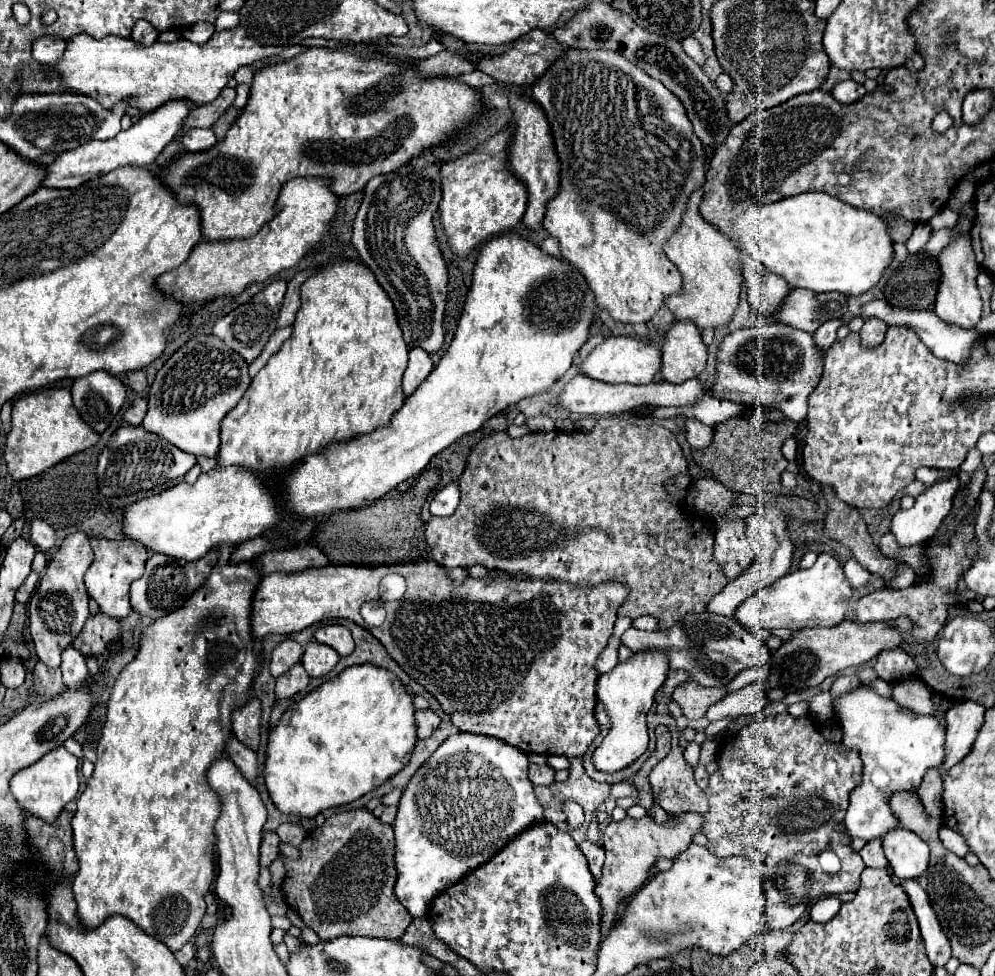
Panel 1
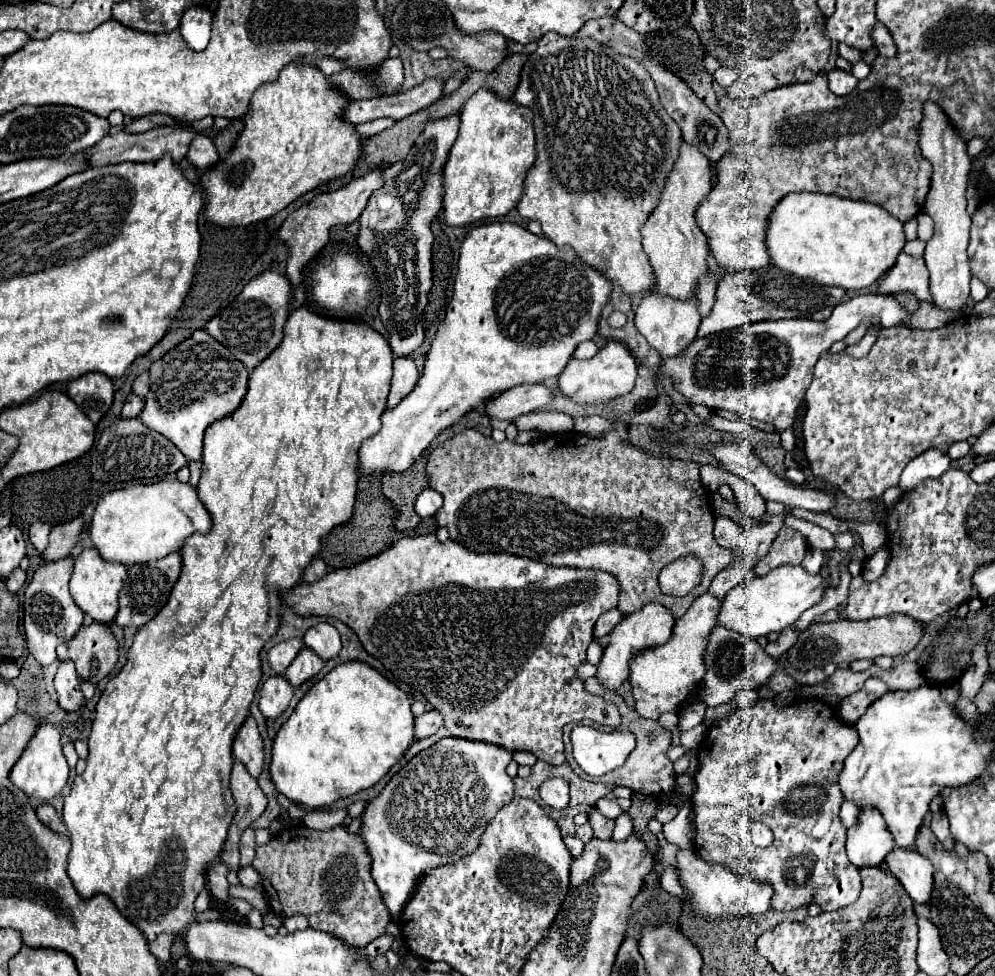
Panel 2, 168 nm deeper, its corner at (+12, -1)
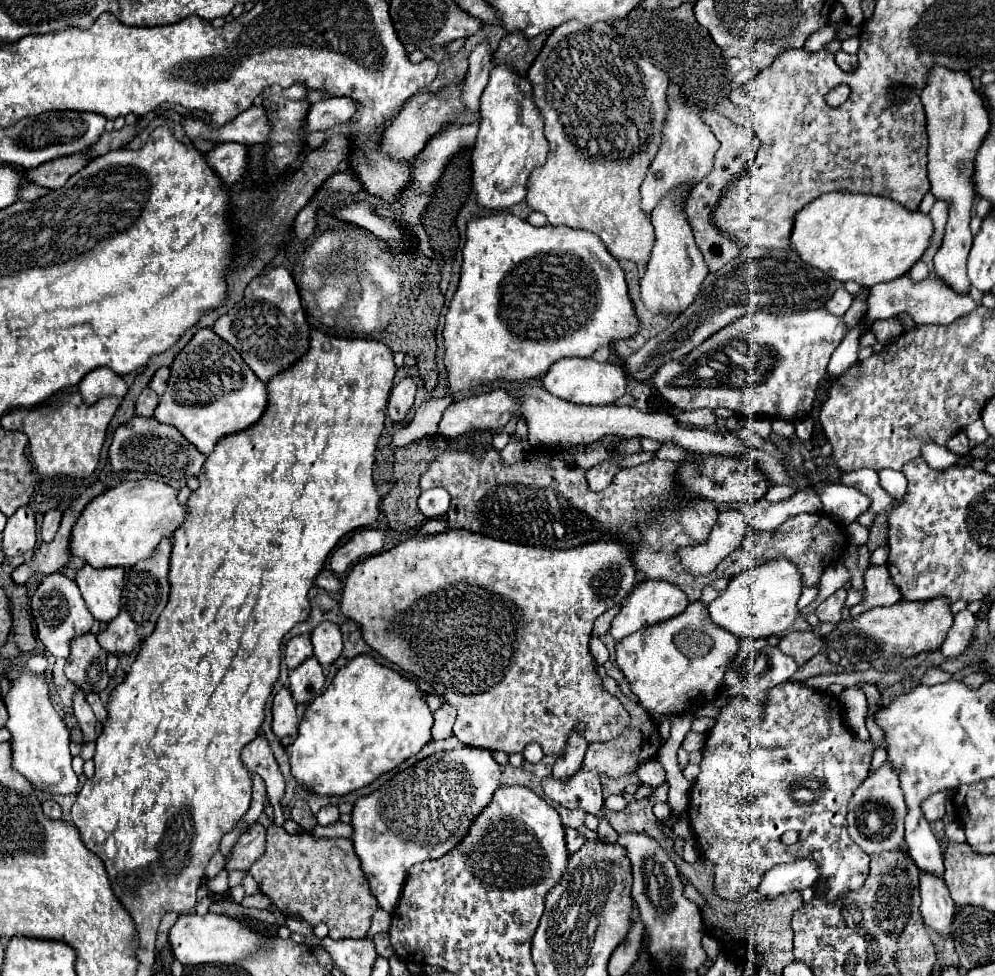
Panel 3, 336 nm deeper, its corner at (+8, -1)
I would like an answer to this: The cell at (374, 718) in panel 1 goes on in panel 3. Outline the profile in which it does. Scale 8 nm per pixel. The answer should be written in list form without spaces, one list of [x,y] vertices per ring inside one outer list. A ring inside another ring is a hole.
[[[362,654],[342,666],[332,684],[308,704],[298,726],[298,736],[288,748],[290,772],[300,786],[318,796],[344,796],[372,784],[384,772],[390,772],[400,762],[416,756],[420,748],[430,742],[430,728],[432,712],[426,704],[426,696],[416,688],[416,684],[378,664],[372,656]]]

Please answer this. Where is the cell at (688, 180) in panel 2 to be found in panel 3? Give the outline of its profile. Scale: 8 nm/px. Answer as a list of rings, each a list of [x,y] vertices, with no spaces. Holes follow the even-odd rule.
[[[668,98],[668,104],[670,104],[670,112],[666,118],[660,152],[656,154],[656,158],[648,170],[648,176],[642,182],[640,210],[648,216],[668,194],[672,194],[672,192],[686,194],[696,184],[700,184],[712,172],[714,154],[718,150],[716,136],[708,130],[708,126],[700,120],[700,116],[694,110],[684,106],[684,102],[680,102],[680,100]]]

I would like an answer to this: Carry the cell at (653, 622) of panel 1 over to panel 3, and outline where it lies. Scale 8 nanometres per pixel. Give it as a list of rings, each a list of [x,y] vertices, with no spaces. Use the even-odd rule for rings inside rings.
[[[614,606],[610,612],[604,612],[604,616],[600,616],[596,622],[594,622],[594,636],[602,636],[602,634],[606,634],[608,630],[610,630],[610,622],[614,620],[614,616],[620,612],[620,606]]]

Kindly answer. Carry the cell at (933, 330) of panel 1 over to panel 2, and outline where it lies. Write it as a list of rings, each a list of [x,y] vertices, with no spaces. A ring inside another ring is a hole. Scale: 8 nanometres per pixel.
[[[860,294],[854,296],[848,302],[842,302],[834,308],[828,322],[814,322],[810,318],[794,318],[794,320],[774,320],[774,322],[752,322],[746,326],[740,326],[736,330],[724,330],[706,338],[698,338],[684,350],[684,354],[678,354],[676,358],[668,358],[660,362],[658,376],[664,374],[670,378],[672,388],[684,396],[684,400],[692,406],[702,404],[710,410],[732,410],[742,416],[750,416],[762,422],[770,422],[776,426],[776,430],[786,430],[794,424],[798,408],[804,400],[804,394],[812,382],[814,364],[822,354],[828,352],[828,348],[844,340],[848,332],[852,332],[856,326],[860,326],[864,320],[874,316],[880,320],[882,328],[898,326],[908,312],[892,298],[892,296],[878,296],[878,294]]]

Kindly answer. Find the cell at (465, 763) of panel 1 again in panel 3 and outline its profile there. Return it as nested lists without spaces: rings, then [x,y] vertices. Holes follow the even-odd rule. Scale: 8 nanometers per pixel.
[[[458,746],[416,762],[370,796],[356,800],[352,840],[382,910],[392,912],[396,908],[408,870],[416,862],[442,858],[464,840],[472,822],[492,802],[500,786],[500,764],[490,750]]]

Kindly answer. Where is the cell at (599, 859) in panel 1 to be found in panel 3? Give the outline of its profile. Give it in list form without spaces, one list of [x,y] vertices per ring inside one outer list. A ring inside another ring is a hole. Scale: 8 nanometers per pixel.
[[[566,828],[566,848],[568,848],[570,854],[574,854],[576,850],[580,850],[584,842],[586,842],[586,836],[582,832]]]

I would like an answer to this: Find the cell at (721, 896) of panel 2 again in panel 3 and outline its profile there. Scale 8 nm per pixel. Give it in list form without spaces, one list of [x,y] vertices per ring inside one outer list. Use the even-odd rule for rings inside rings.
[[[812,862],[780,864],[764,874],[760,886],[754,892],[762,898],[776,898],[786,892],[802,892],[806,888],[812,888],[816,878],[818,874]]]

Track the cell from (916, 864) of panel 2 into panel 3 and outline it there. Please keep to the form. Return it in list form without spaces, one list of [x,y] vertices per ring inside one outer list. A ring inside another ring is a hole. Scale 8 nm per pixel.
[[[920,870],[920,898],[920,914],[924,918],[924,924],[942,936],[948,936],[956,910],[946,882],[934,874]]]

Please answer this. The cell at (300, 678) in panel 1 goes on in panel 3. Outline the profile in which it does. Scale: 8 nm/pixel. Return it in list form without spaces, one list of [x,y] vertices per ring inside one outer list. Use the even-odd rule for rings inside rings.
[[[280,688],[274,696],[272,704],[272,730],[278,738],[296,734],[298,720],[296,720],[296,702],[288,688]]]

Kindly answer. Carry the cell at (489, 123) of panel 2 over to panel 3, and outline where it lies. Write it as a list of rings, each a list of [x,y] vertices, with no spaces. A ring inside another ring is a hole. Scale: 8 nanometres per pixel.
[[[508,66],[490,72],[488,86],[480,96],[480,130],[470,158],[470,180],[476,204],[492,210],[506,210],[524,200],[526,182],[534,168],[544,166],[548,142],[544,138],[544,118],[532,100],[532,86]]]

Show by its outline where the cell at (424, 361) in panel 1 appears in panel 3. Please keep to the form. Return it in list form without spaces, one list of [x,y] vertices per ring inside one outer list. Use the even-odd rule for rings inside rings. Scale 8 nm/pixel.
[[[412,376],[402,378],[392,388],[392,394],[388,400],[388,410],[386,410],[386,414],[392,422],[402,422],[406,418],[408,410],[414,404],[414,394],[416,394],[416,380]]]

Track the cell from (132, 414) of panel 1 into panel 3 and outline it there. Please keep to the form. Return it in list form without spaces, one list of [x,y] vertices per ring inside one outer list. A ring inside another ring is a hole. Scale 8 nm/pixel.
[[[144,388],[136,400],[136,414],[148,418],[148,416],[152,416],[156,406],[158,406],[158,396],[150,388]]]

